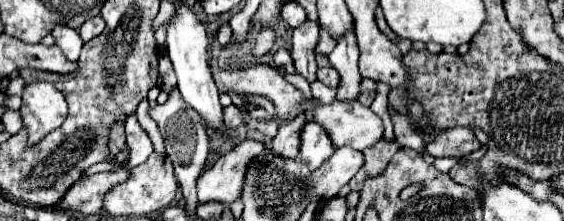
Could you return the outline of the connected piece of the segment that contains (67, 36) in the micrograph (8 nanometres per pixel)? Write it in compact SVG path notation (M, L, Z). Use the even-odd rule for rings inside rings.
M56 25L54 31L52 31L54 39L56 39L56 45L62 49L62 53L70 59L70 61L78 61L80 57L80 51L82 51L82 37L78 35L76 29L68 27L68 25Z

